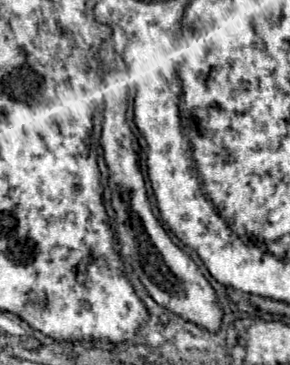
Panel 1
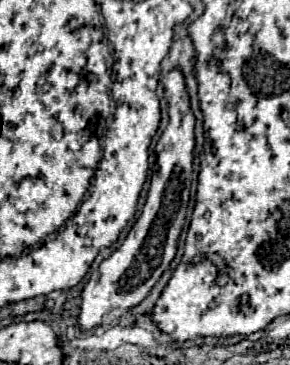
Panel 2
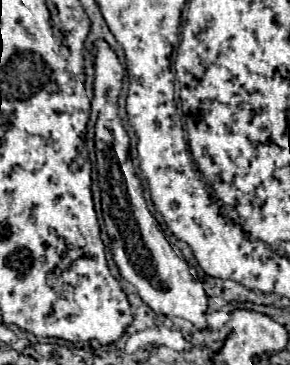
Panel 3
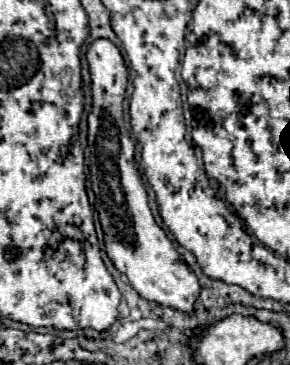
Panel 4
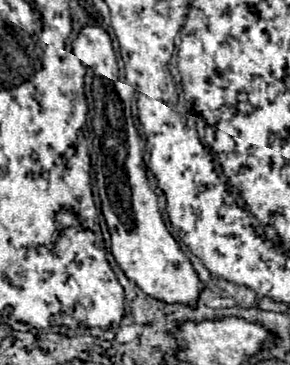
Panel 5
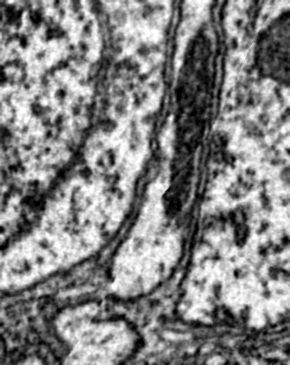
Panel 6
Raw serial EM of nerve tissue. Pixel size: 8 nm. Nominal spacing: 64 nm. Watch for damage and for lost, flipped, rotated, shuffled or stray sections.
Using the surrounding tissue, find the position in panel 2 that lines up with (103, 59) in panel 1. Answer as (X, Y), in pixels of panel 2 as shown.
(182, 56)

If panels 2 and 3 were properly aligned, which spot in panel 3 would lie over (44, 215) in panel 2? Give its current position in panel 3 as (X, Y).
(241, 208)

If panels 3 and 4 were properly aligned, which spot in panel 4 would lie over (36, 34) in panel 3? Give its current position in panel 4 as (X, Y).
(32, 27)

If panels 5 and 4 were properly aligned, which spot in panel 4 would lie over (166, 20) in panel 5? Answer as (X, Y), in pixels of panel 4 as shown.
(174, 23)

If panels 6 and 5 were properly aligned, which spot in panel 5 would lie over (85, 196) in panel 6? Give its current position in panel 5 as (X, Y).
(216, 207)

